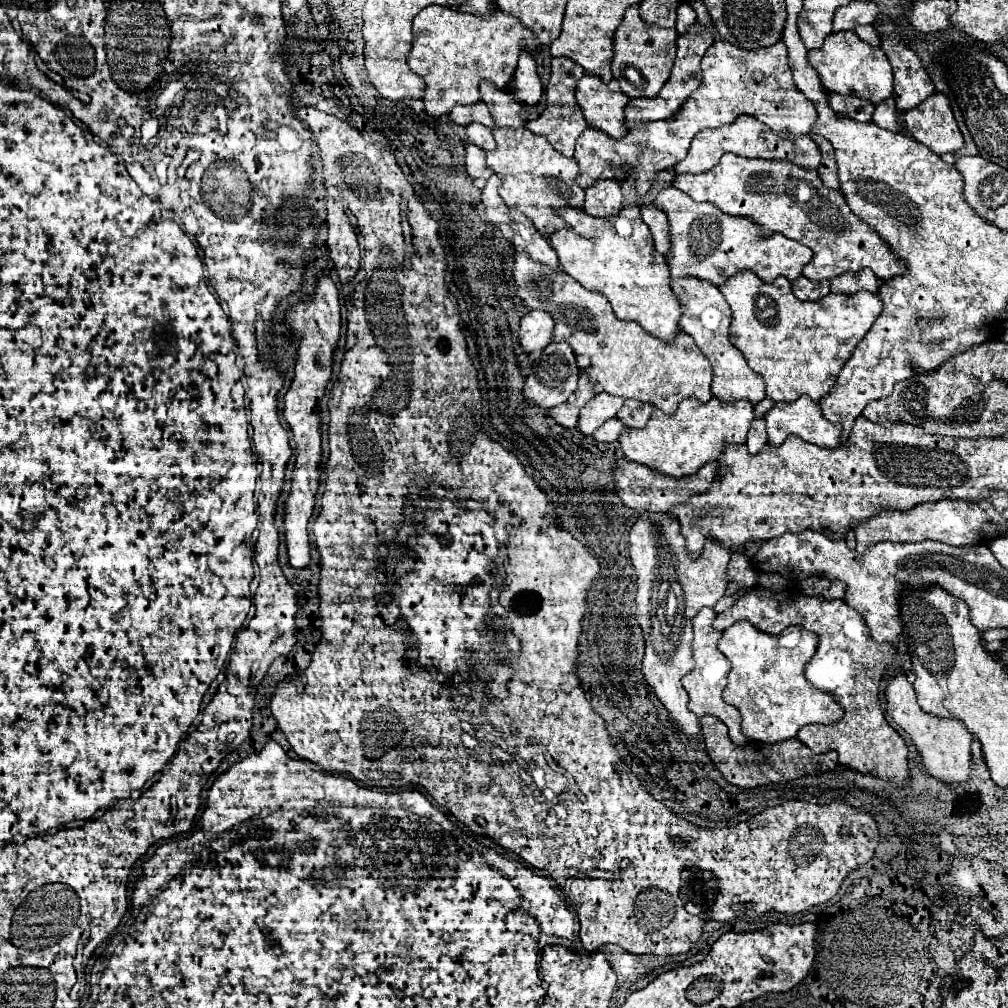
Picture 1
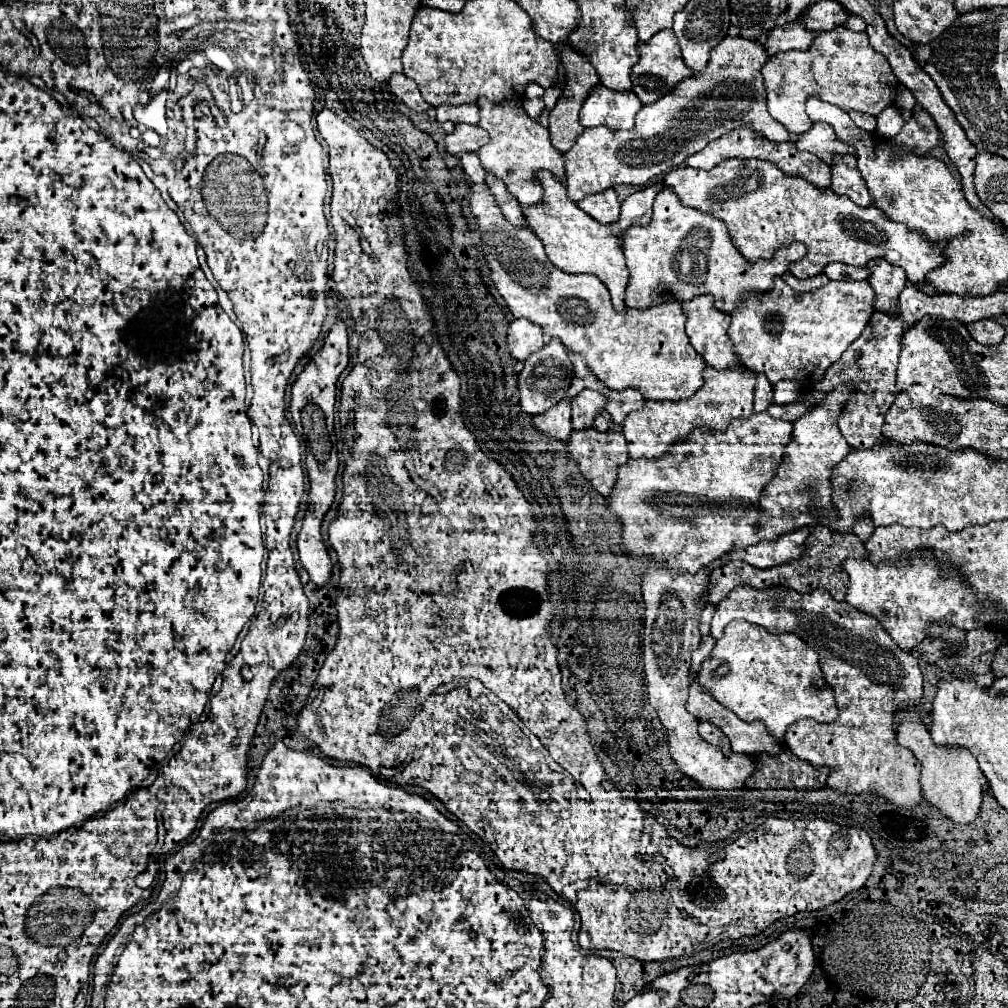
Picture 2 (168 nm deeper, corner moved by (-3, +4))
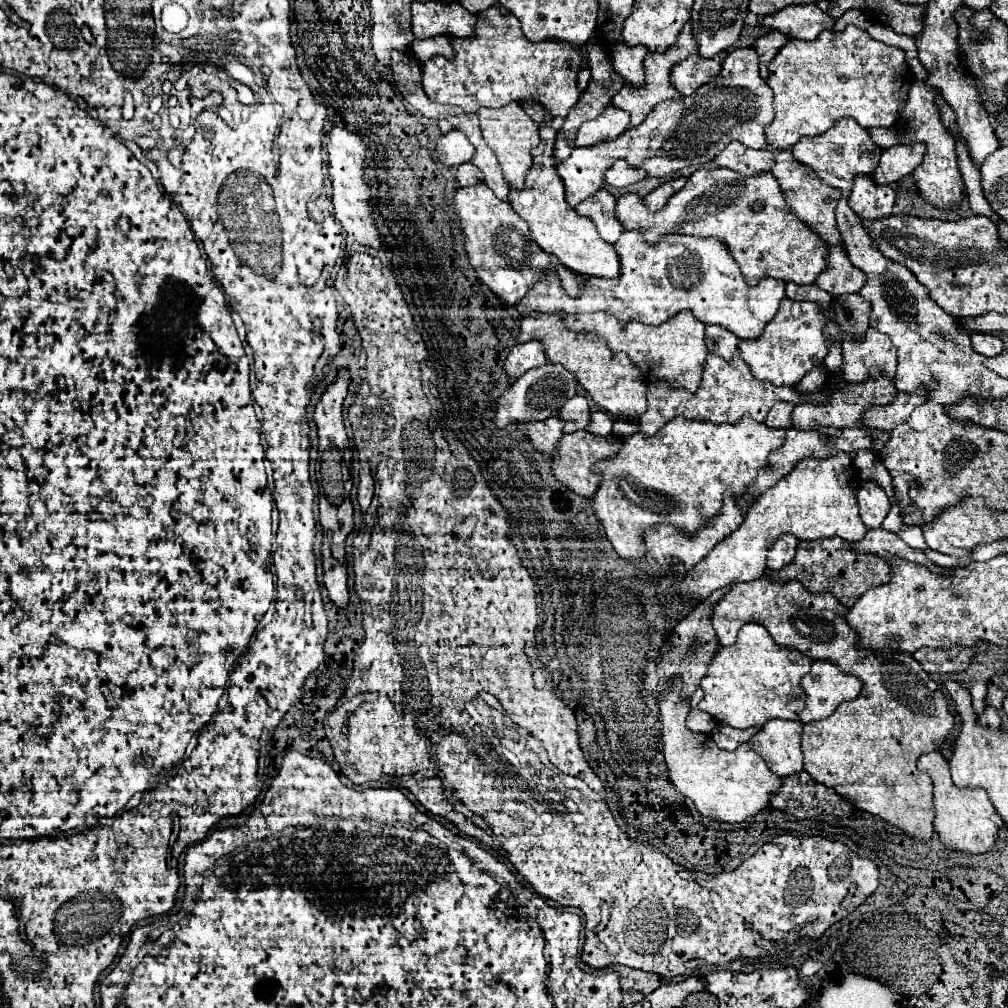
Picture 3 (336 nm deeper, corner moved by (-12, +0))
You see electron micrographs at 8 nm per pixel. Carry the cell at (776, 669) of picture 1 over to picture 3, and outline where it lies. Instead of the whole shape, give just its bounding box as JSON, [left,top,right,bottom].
[698,624,812,728]

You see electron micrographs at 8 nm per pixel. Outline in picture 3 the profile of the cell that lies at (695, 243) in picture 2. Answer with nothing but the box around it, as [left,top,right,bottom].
[508,230,784,338]

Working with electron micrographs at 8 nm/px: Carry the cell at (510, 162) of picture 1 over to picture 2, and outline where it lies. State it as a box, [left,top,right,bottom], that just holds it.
[477,98,563,206]

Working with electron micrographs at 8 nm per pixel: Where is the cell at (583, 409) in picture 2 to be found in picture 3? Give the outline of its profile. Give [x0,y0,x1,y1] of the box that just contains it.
[560,396,590,432]

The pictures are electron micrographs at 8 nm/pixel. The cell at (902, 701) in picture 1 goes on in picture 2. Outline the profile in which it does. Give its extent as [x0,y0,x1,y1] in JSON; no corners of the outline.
[897,722,983,824]

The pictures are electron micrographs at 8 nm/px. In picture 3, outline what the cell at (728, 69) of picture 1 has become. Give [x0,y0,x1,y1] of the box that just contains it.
[556,48,774,208]

